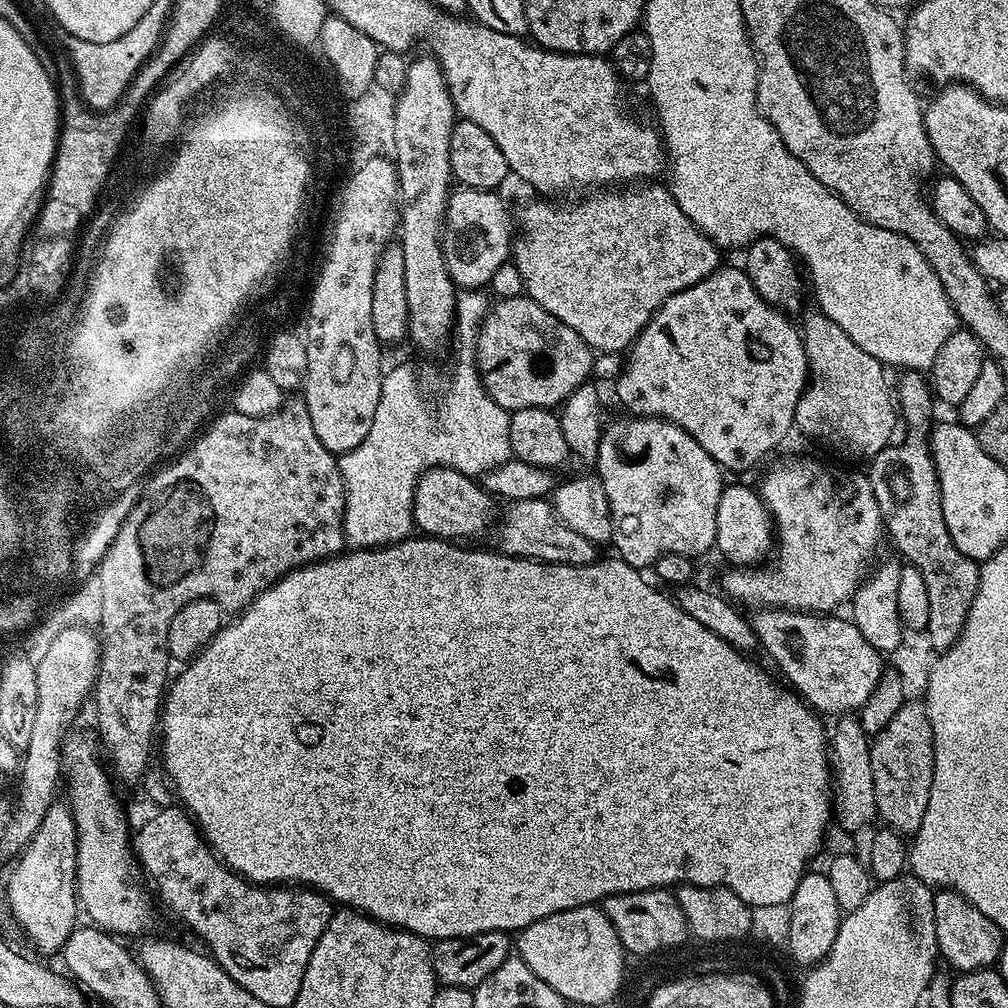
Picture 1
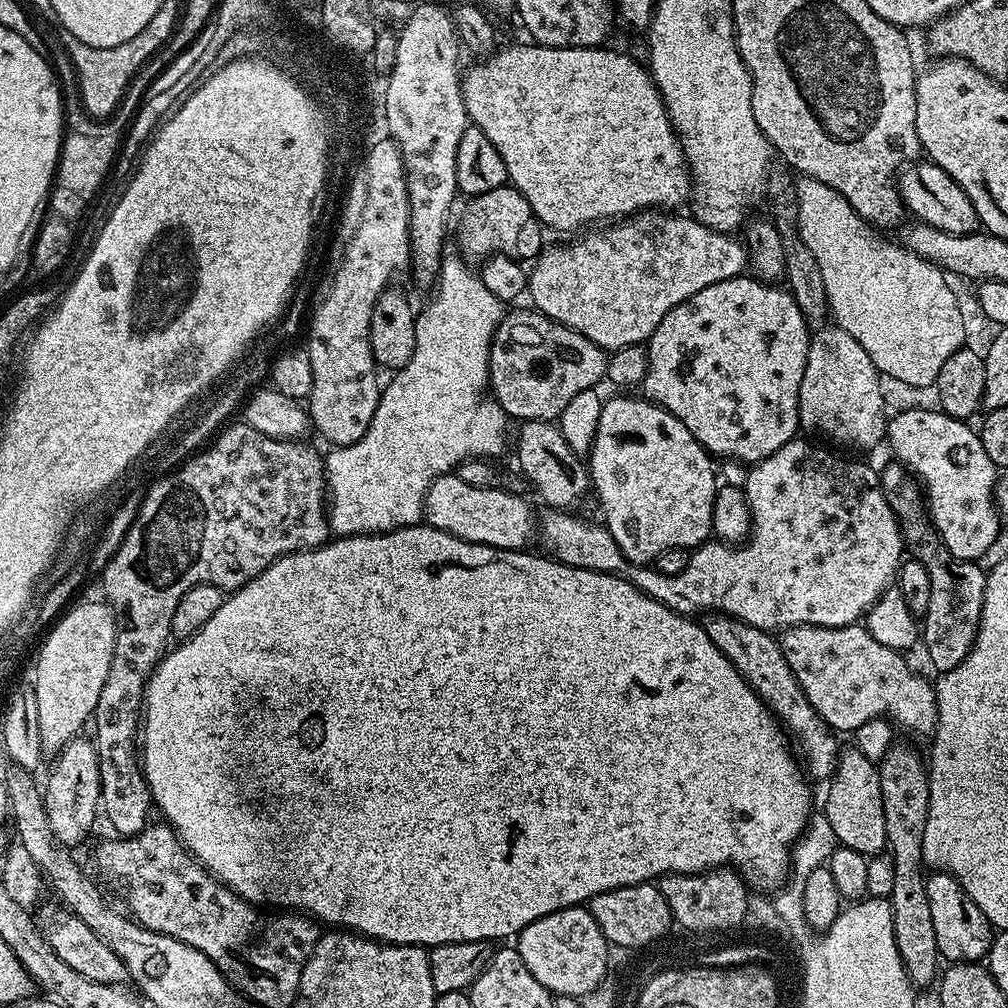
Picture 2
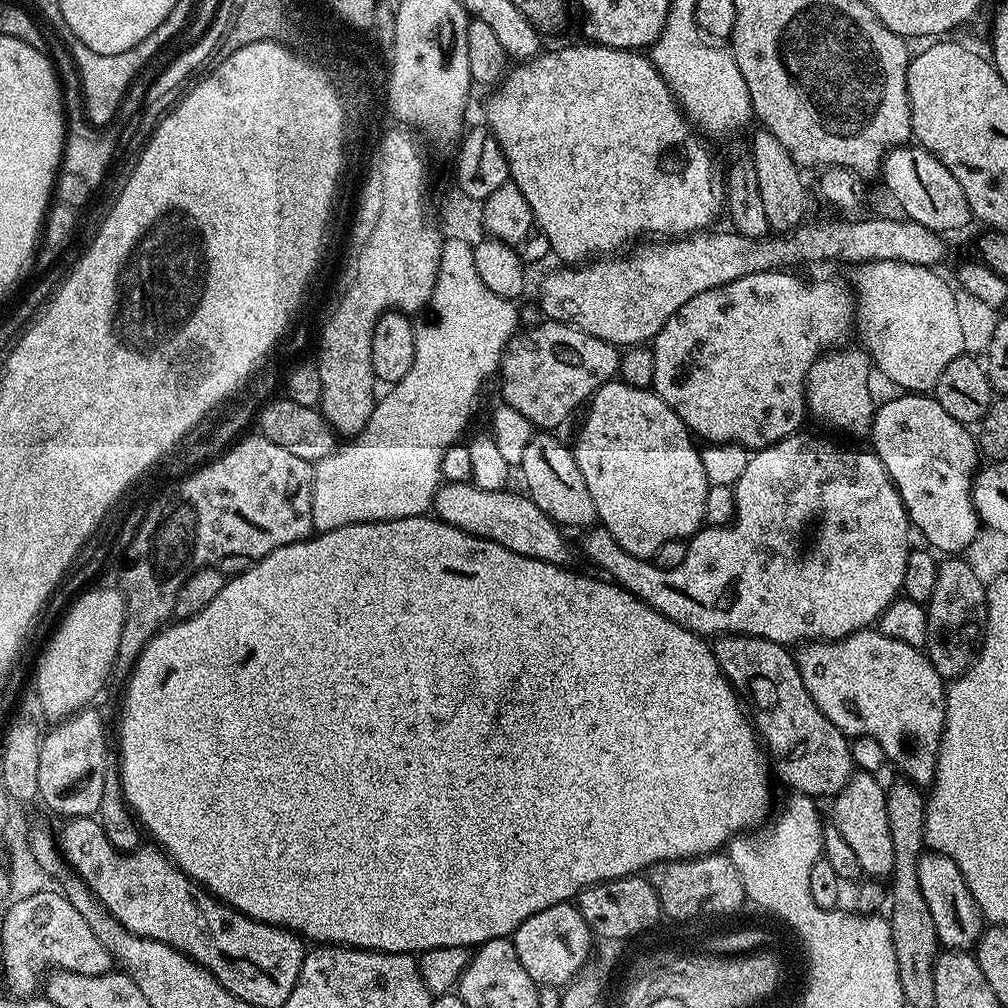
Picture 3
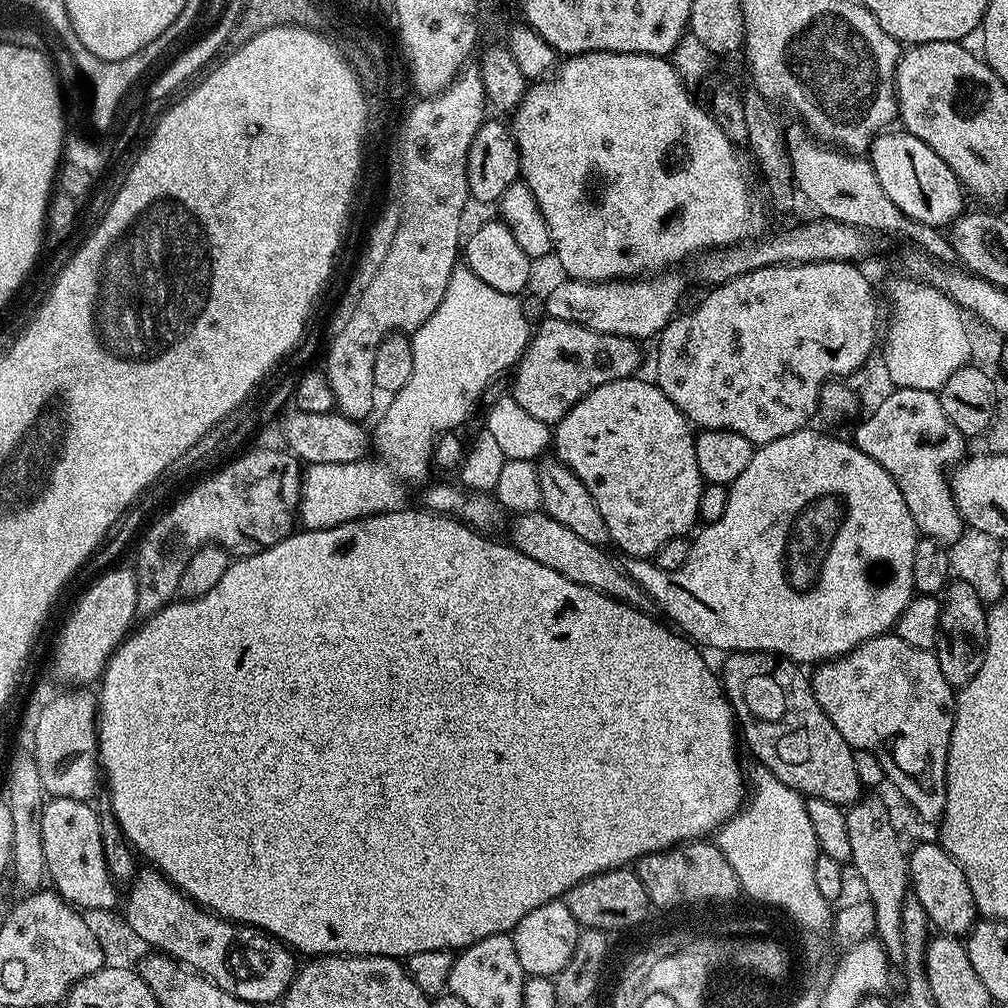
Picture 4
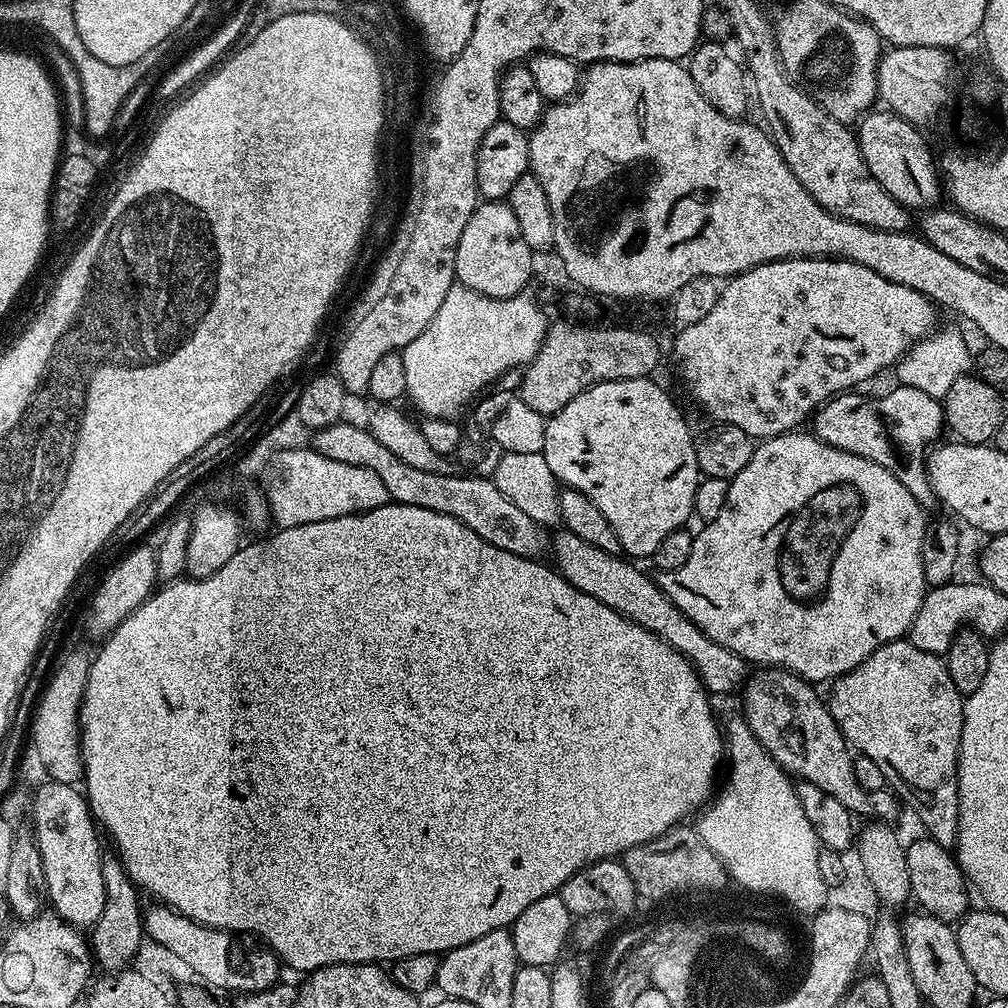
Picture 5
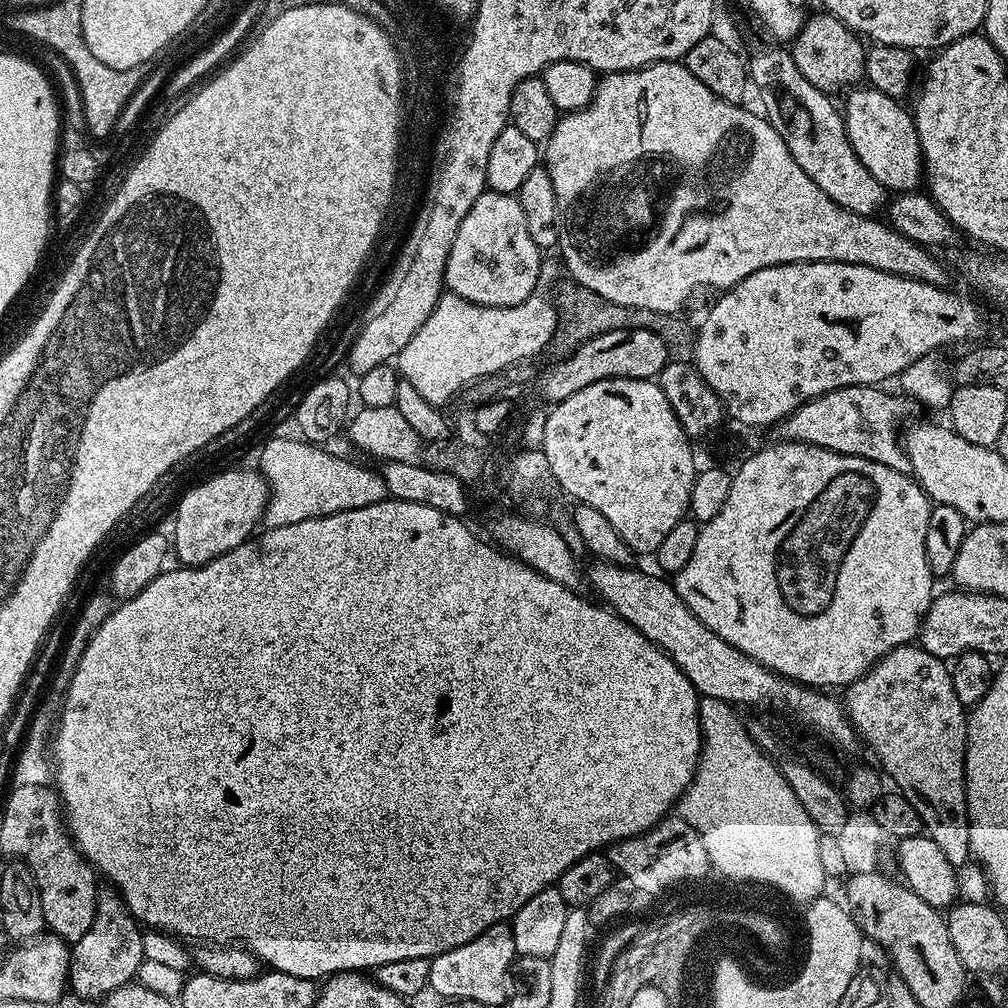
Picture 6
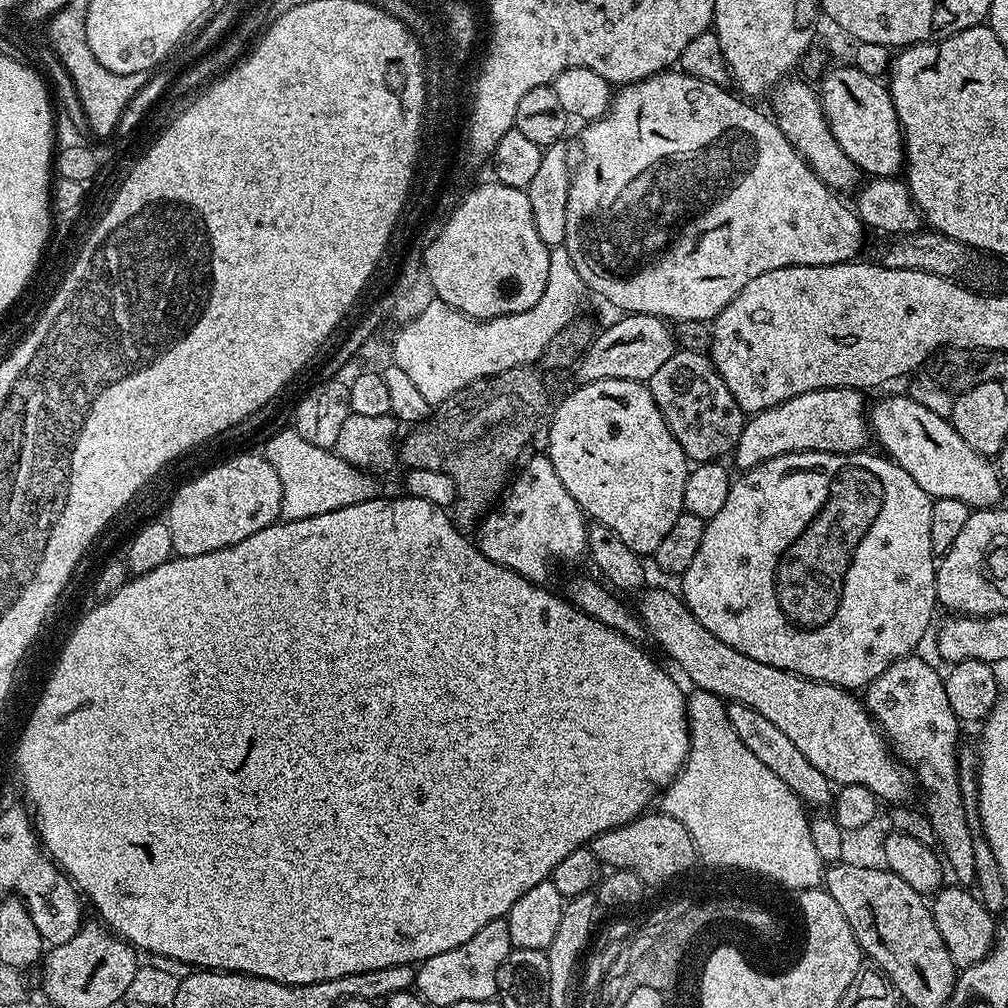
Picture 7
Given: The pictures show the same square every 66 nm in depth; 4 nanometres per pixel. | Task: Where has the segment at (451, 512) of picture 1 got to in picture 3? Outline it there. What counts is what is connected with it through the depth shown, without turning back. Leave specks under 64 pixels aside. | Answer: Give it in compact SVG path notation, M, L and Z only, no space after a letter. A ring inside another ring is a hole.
M444 482L436 492L434 512L450 526L461 528L472 536L480 536L483 540L492 540L496 544L506 546L506 550L522 554L526 558L564 566L569 563L567 560L572 556L561 525L554 523L542 510L538 510L536 503L524 494L519 496L510 490L499 492L484 490L471 482L464 484Z

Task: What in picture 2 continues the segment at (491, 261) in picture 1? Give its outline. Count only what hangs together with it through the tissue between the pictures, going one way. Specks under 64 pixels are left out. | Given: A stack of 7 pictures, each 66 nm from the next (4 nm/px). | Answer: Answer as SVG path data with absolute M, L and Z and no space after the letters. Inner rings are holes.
M505 182L494 190L486 190L486 194L478 194L467 201L464 213L460 216L460 225L455 225L455 251L469 266L483 265L490 256L512 256L519 246L528 223L533 223L534 217L526 198L511 183Z

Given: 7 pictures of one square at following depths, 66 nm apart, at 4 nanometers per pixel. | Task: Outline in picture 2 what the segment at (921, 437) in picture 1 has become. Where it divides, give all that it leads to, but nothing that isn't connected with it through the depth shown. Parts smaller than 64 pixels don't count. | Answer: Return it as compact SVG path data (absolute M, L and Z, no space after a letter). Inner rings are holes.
M899 462L879 469L880 488L890 510L900 523L900 535L911 555L930 574L930 606L922 617L922 641L930 652L932 667L937 673L954 670L968 656L980 625L982 598L986 590L986 572L977 561L954 558L940 541L935 526L928 519L924 493L913 473Z

